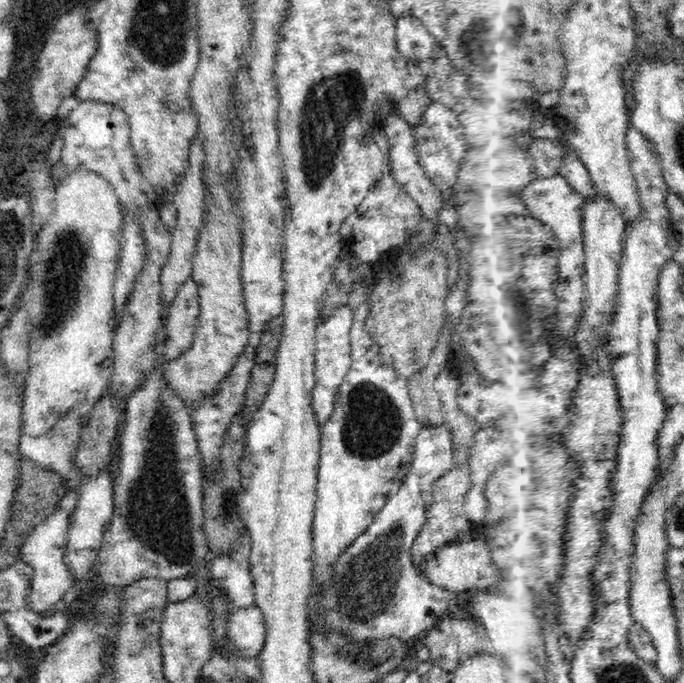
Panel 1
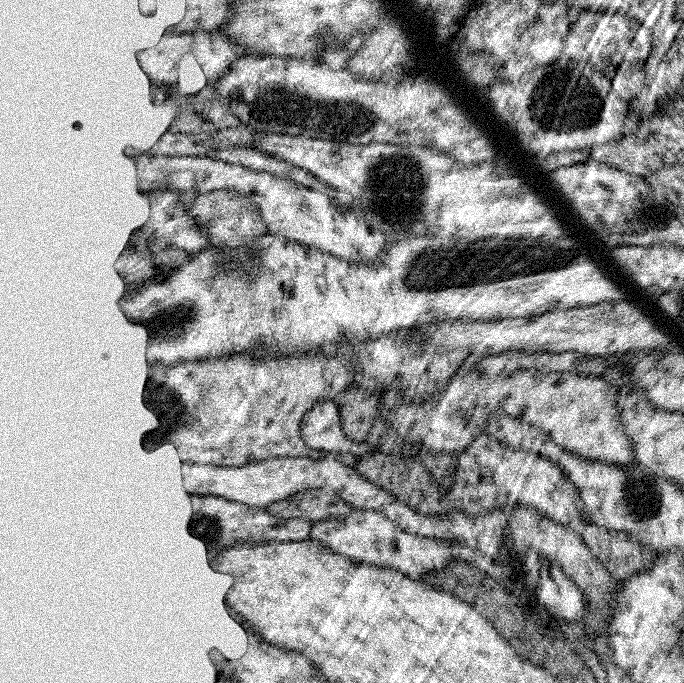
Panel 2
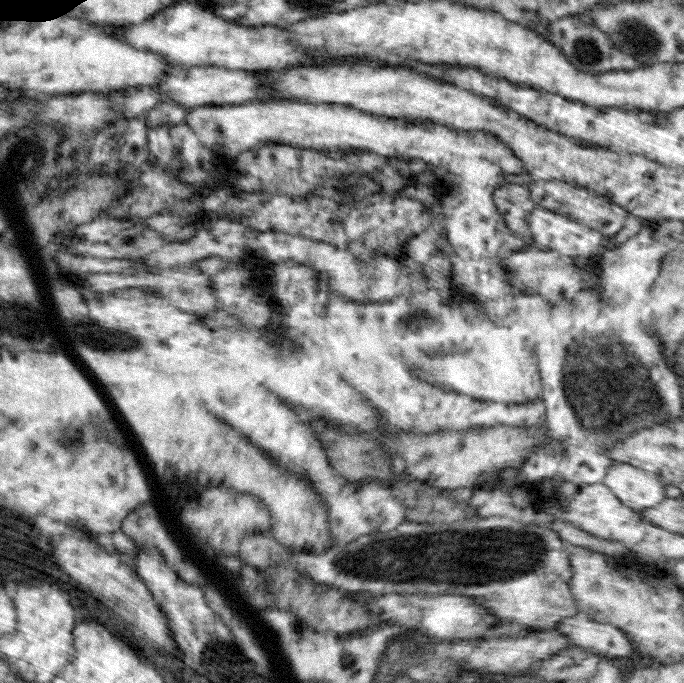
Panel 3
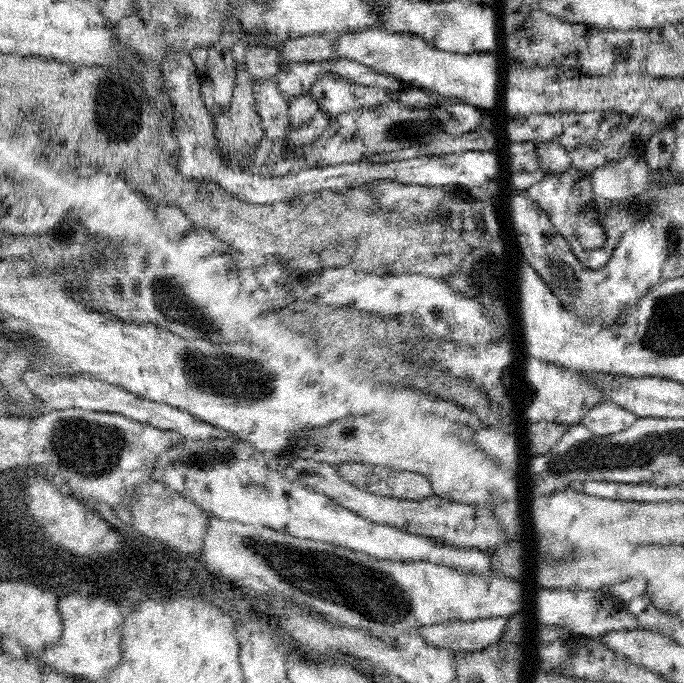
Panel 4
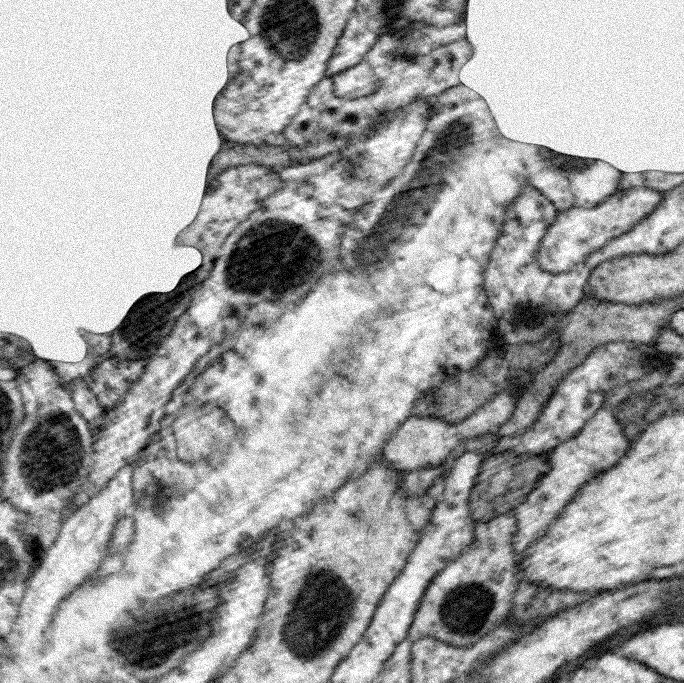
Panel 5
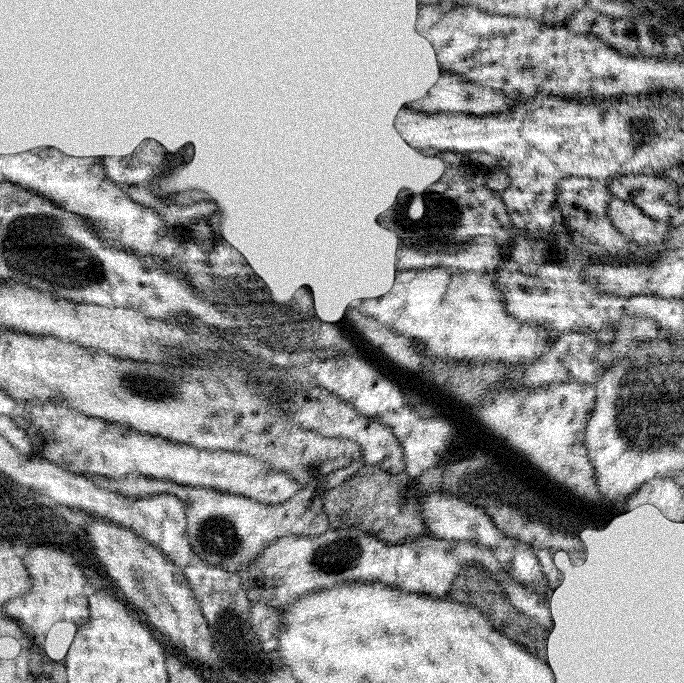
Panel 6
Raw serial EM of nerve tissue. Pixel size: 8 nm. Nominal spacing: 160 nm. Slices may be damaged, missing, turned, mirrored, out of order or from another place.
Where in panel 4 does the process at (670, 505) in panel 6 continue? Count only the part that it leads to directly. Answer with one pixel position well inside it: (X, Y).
(606, 418)

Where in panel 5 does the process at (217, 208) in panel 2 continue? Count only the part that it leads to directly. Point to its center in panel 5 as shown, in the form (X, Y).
(206, 432)

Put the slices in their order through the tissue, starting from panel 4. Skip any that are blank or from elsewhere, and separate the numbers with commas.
4, 1, 3, 6, 5, 2

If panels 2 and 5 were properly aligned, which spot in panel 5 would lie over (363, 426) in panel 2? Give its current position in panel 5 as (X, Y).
(461, 416)

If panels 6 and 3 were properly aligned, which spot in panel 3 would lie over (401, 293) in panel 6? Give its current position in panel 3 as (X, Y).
(347, 328)

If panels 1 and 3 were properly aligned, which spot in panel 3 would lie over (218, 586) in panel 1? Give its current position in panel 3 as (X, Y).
(576, 496)

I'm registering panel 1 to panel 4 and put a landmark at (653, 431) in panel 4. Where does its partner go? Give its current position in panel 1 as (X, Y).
(250, 671)

